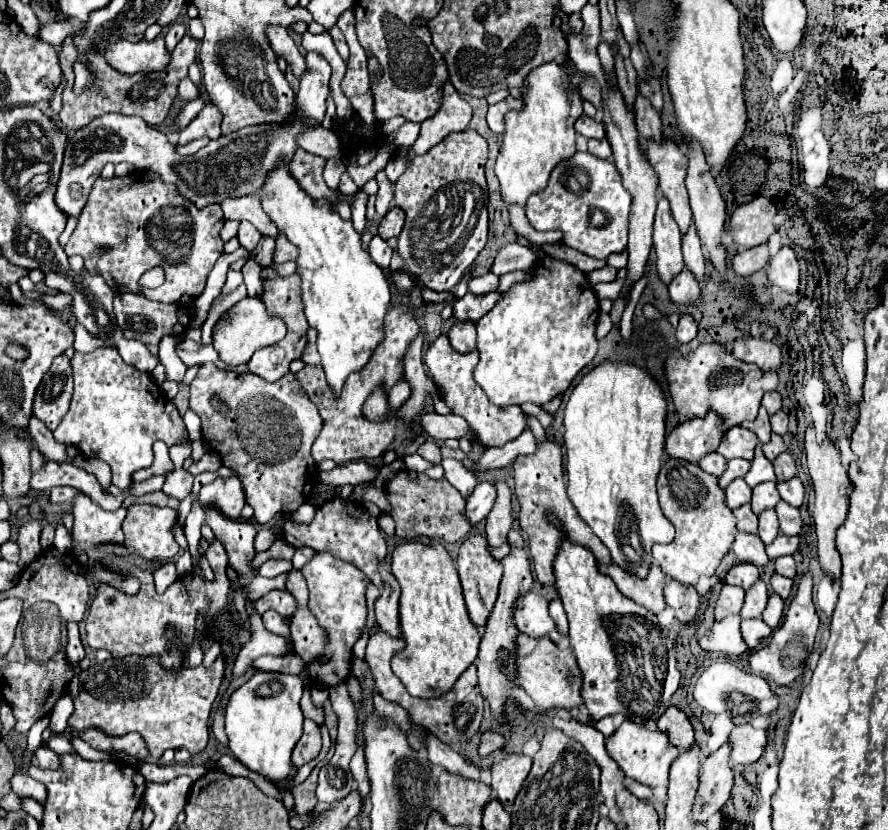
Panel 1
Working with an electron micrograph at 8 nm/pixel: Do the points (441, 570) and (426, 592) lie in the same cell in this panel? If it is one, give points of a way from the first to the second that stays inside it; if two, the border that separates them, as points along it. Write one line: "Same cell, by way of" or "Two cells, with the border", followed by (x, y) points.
Same cell, by way of (428, 579)

